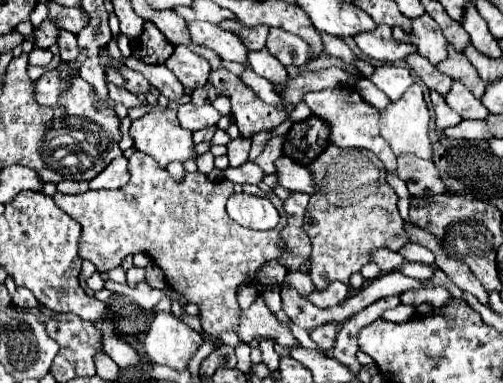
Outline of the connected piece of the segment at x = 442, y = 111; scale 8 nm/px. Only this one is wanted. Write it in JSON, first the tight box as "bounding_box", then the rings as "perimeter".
{"bounding_box":[431,92,461,130],"perimeter":[[[431,92],[431,104],[433,104],[435,116],[437,116],[435,124],[437,124],[439,130],[445,130],[449,126],[457,126],[461,122],[461,118],[447,106],[447,102],[445,102],[445,98],[441,94]]]}

